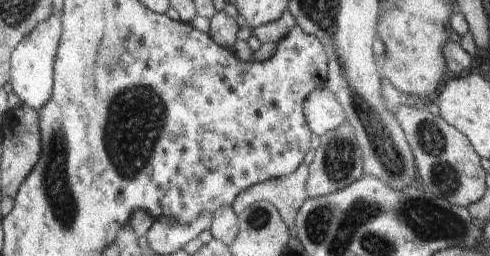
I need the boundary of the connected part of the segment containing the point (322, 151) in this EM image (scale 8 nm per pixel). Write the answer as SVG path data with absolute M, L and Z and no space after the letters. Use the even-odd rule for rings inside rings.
M345 122L337 130L325 132L320 139L320 145L314 150L313 160L308 165L307 192L311 198L319 198L337 192L364 175L363 154L361 154L360 145L349 122Z

